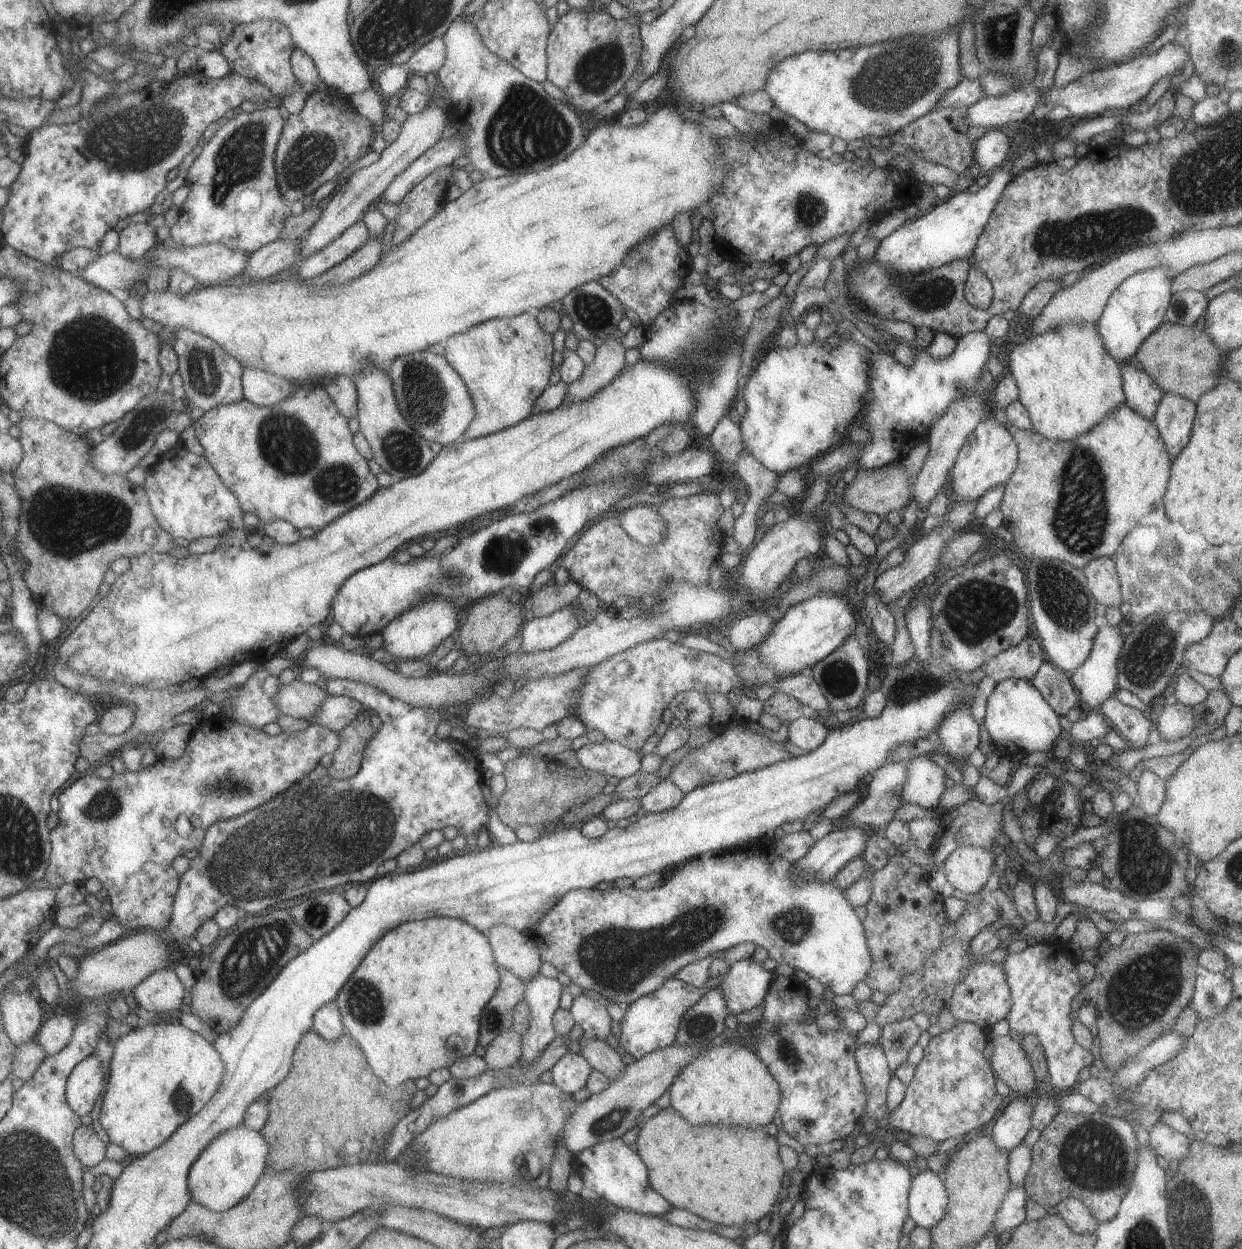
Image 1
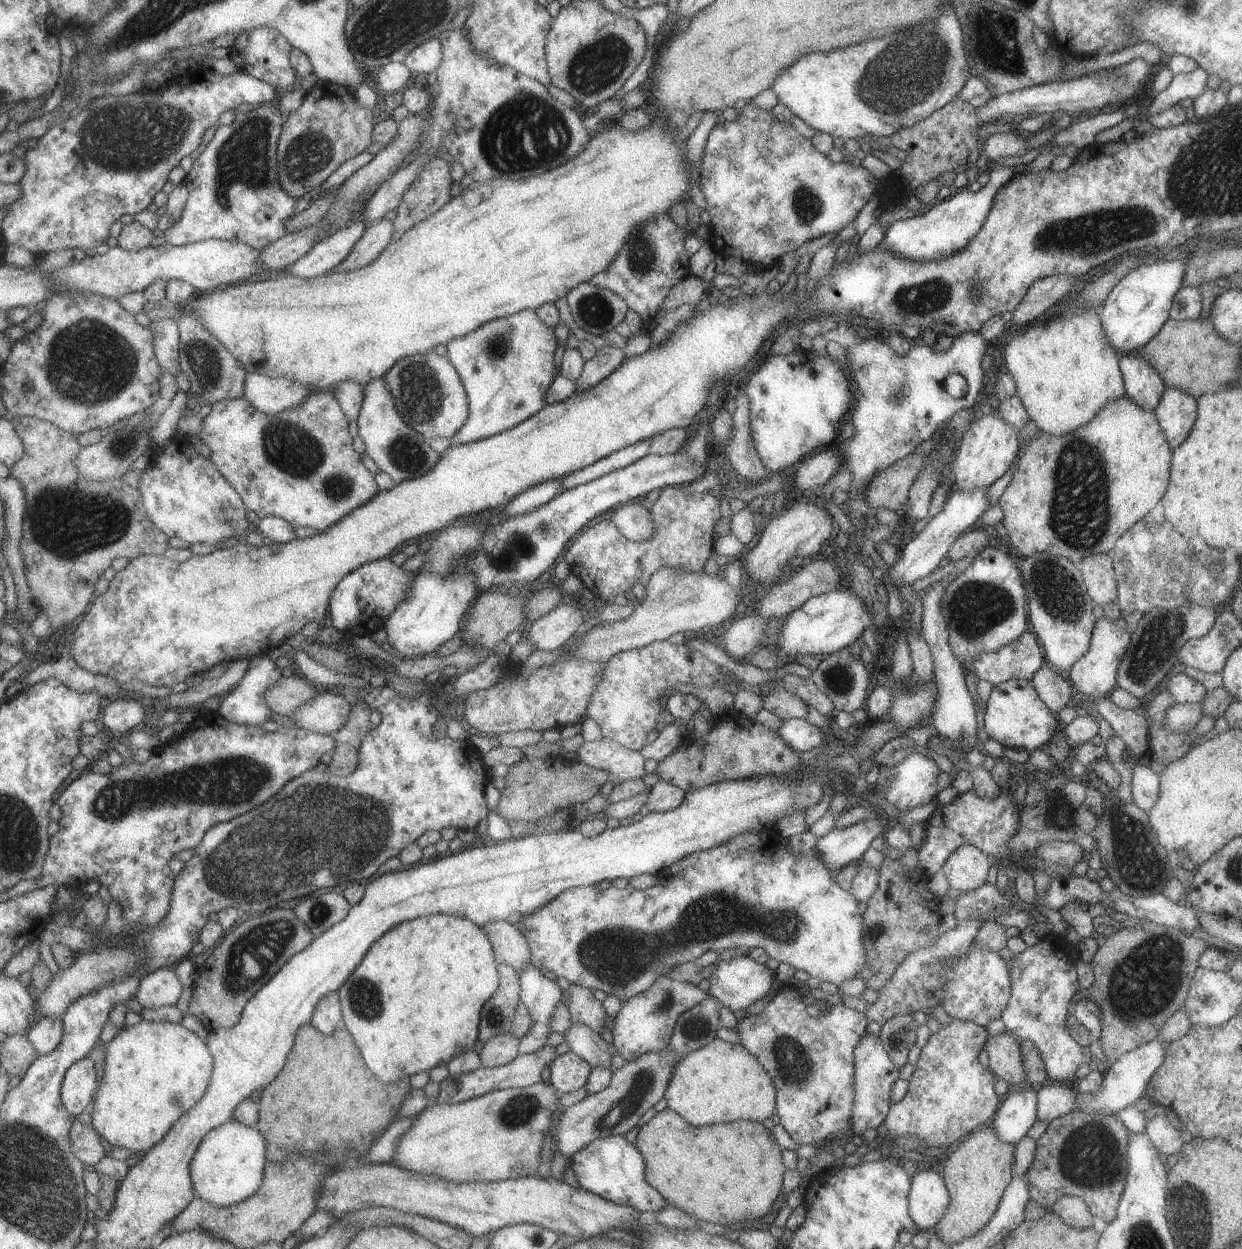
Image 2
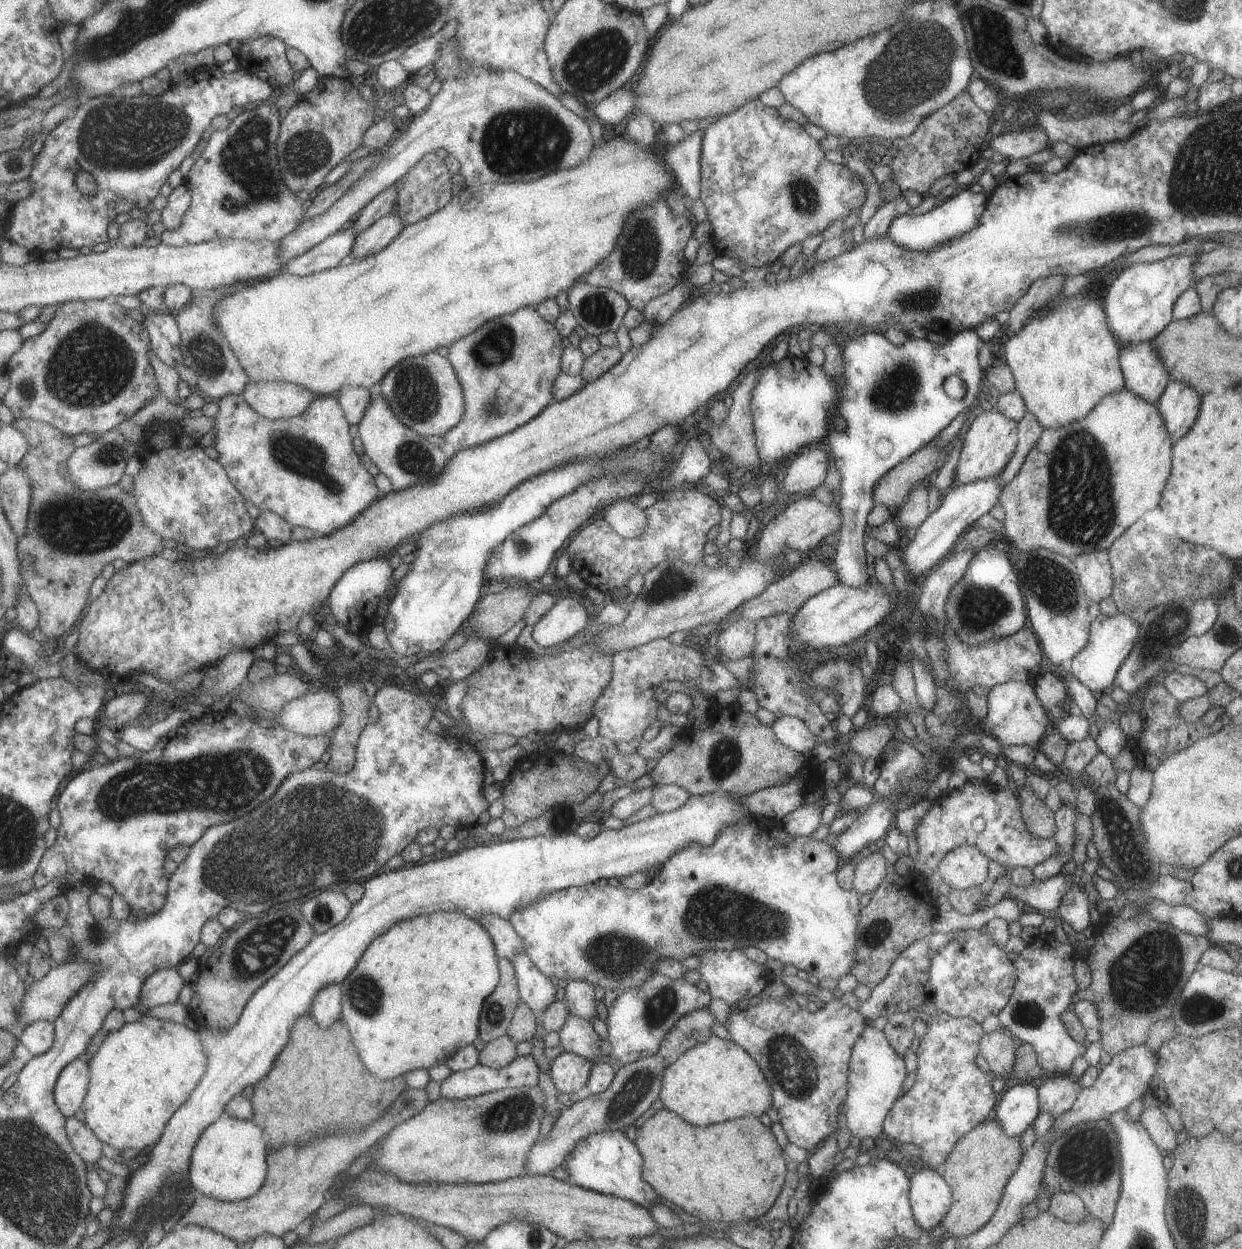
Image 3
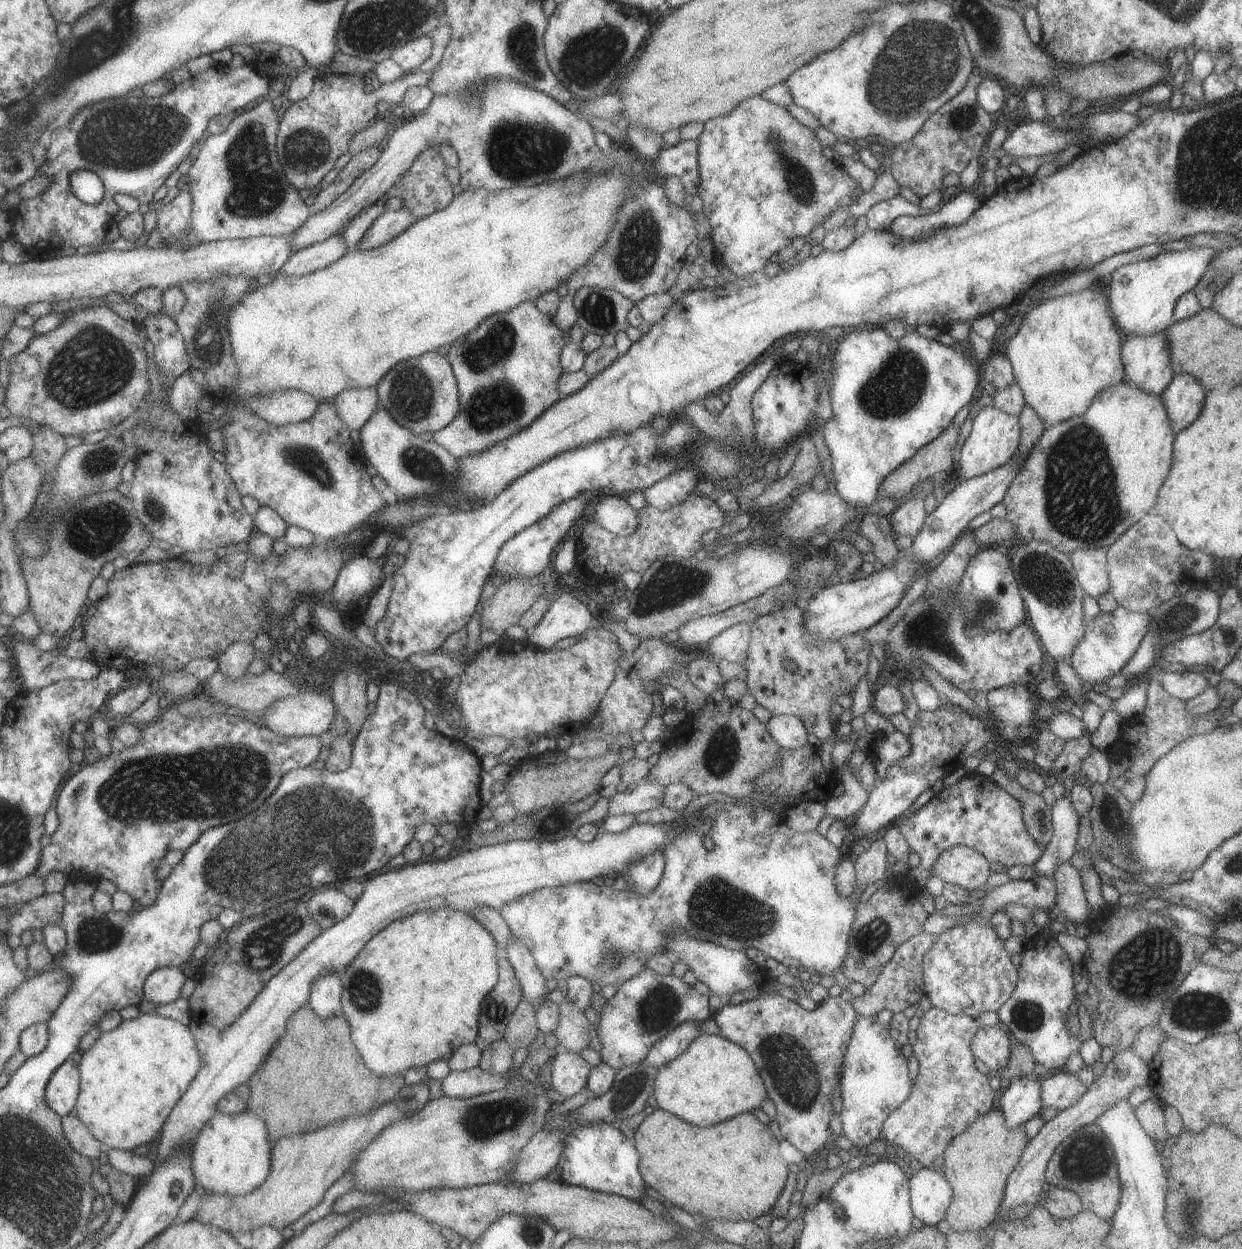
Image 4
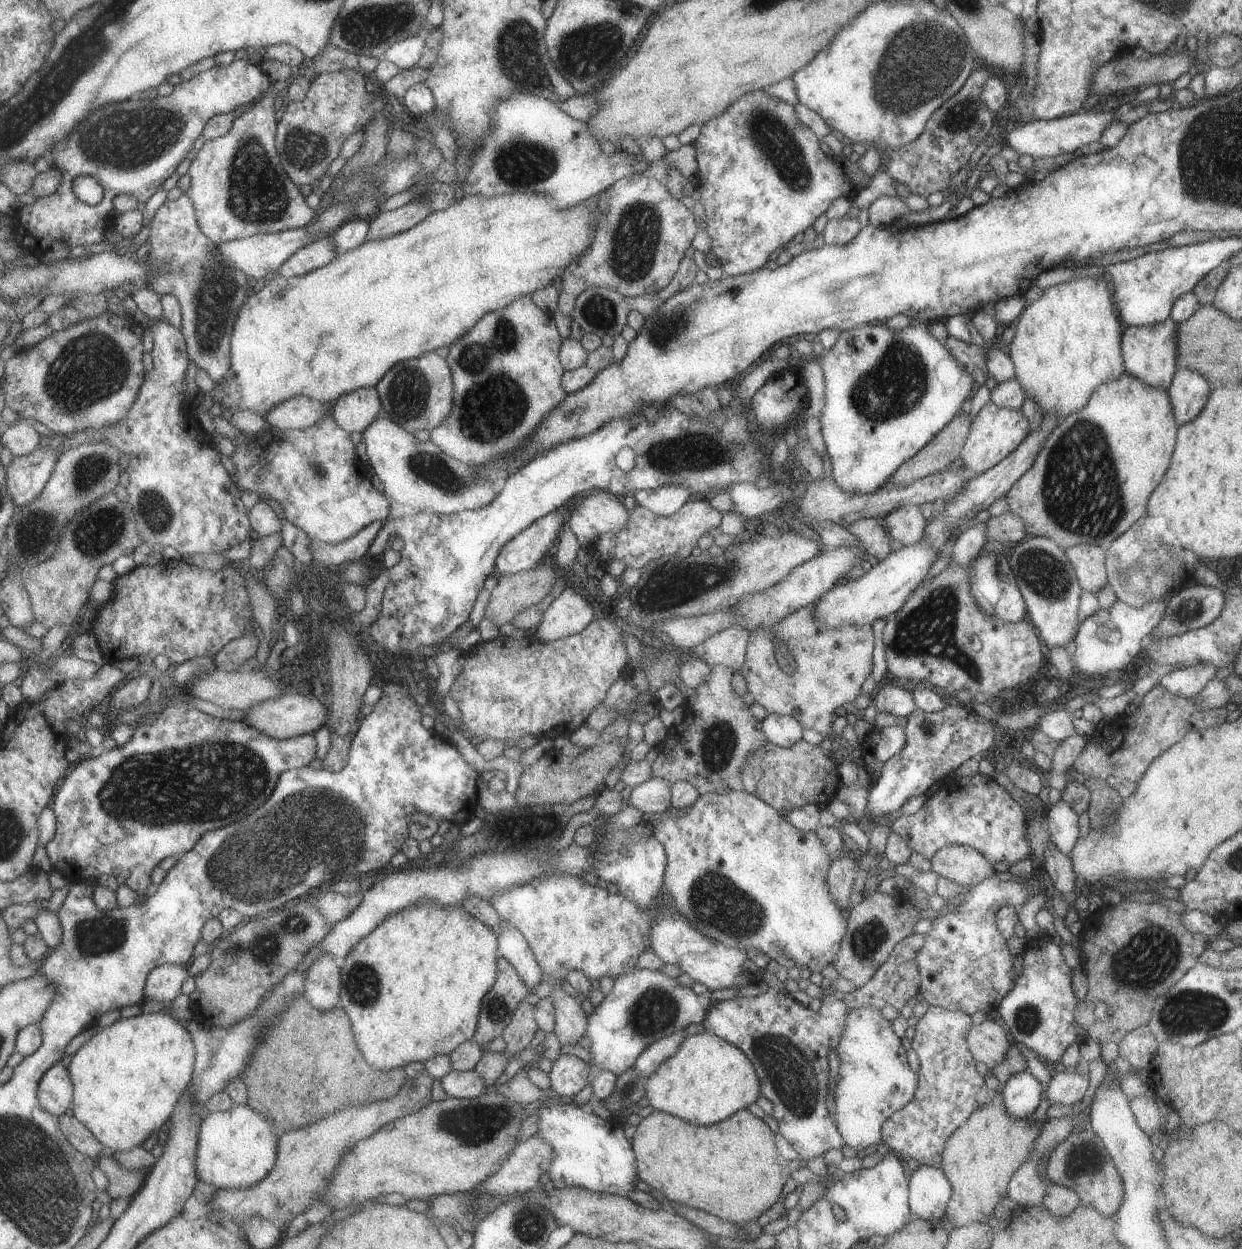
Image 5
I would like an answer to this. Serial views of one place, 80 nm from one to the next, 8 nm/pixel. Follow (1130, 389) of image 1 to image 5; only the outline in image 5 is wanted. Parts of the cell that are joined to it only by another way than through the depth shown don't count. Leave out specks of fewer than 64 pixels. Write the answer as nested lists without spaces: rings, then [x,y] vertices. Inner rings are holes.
[[[1170,318],[1153,326],[1124,326],[1120,336],[1124,372],[1146,385],[1167,390],[1176,371],[1176,322]]]

